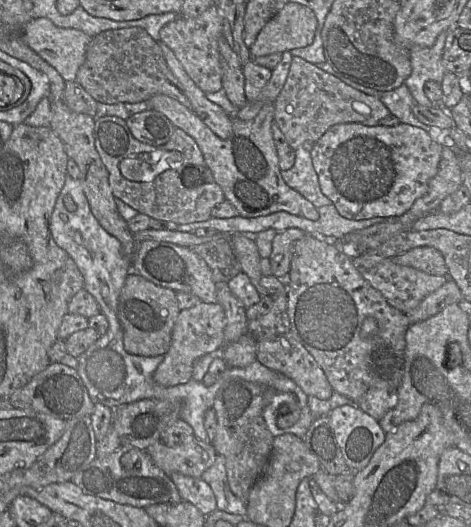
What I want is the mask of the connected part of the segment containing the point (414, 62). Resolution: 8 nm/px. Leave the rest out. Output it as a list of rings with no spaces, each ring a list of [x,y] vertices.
[[[449,30],[441,32],[431,47],[413,45],[410,48],[412,71],[404,84],[409,88],[416,104],[431,107],[432,103],[423,90],[424,84],[429,80],[441,84],[445,73],[448,72],[442,62],[448,33]]]

